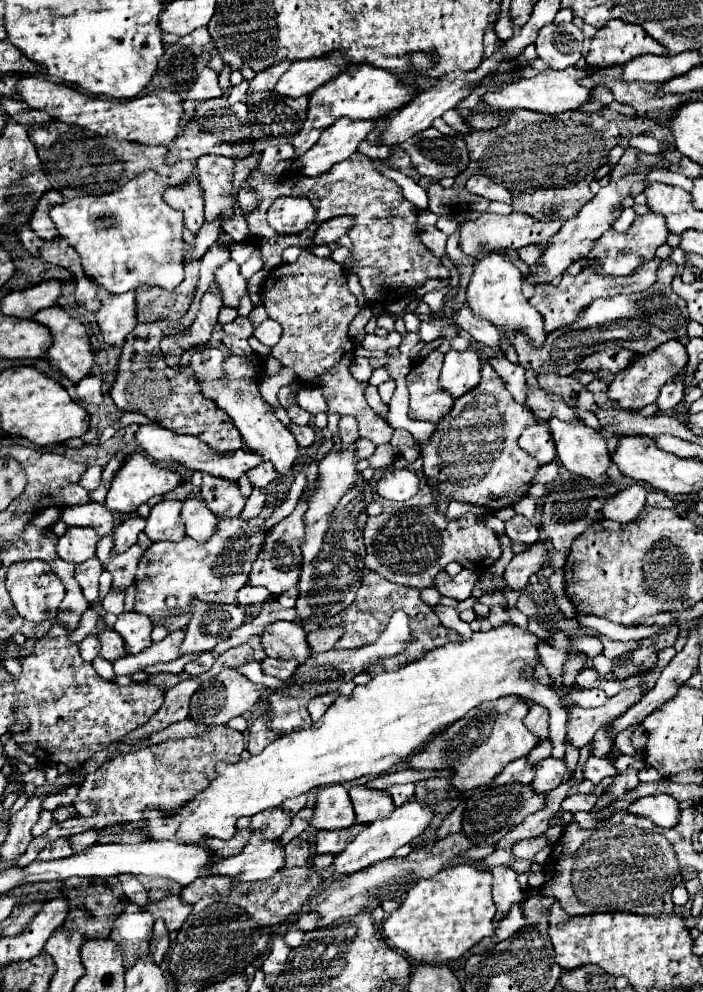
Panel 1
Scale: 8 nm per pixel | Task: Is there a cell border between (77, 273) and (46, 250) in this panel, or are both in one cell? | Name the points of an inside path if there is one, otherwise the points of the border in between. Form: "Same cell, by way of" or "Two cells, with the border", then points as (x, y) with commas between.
Same cell, by way of (77, 272)

